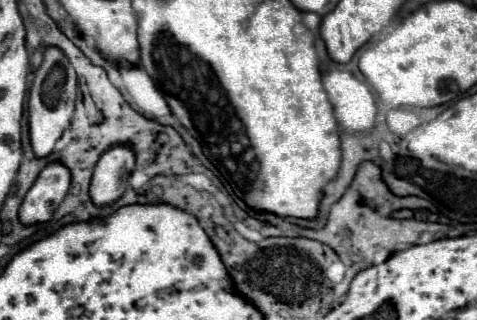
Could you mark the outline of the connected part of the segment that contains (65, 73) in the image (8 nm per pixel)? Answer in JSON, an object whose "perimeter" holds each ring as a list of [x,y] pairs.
{"perimeter":[[[56,45],[46,47],[42,65],[34,73],[34,81],[30,87],[30,99],[28,99],[30,141],[32,141],[32,149],[38,157],[50,155],[54,149],[54,143],[60,139],[60,135],[68,127],[72,113],[74,113],[76,91],[78,91],[76,73],[74,73],[74,67],[70,65],[70,59]]]}

